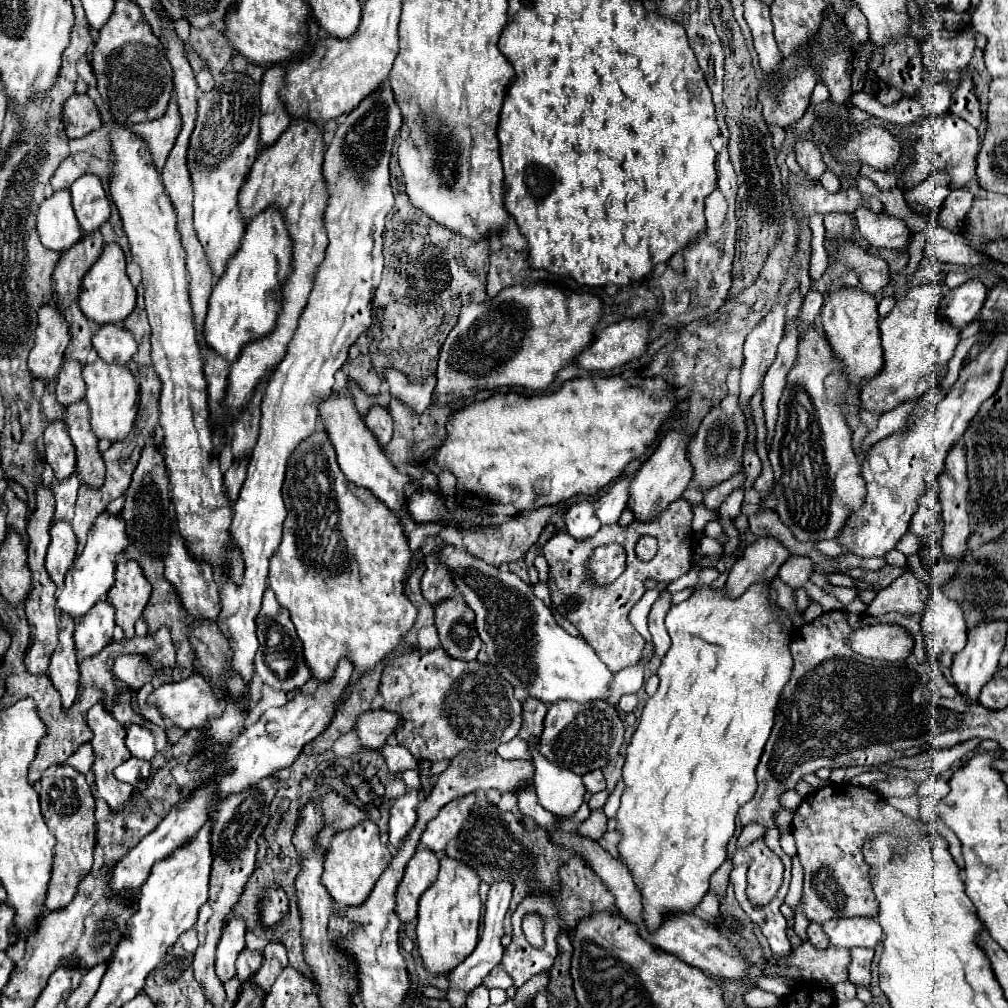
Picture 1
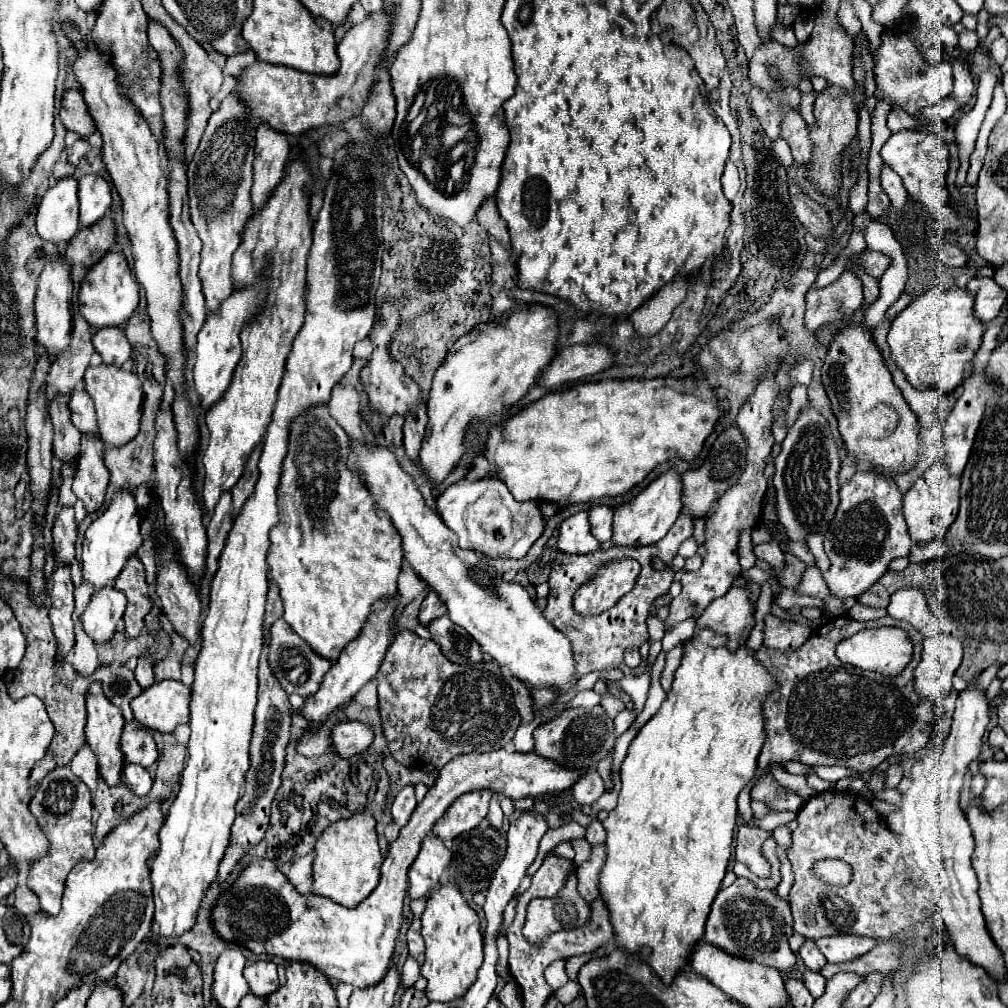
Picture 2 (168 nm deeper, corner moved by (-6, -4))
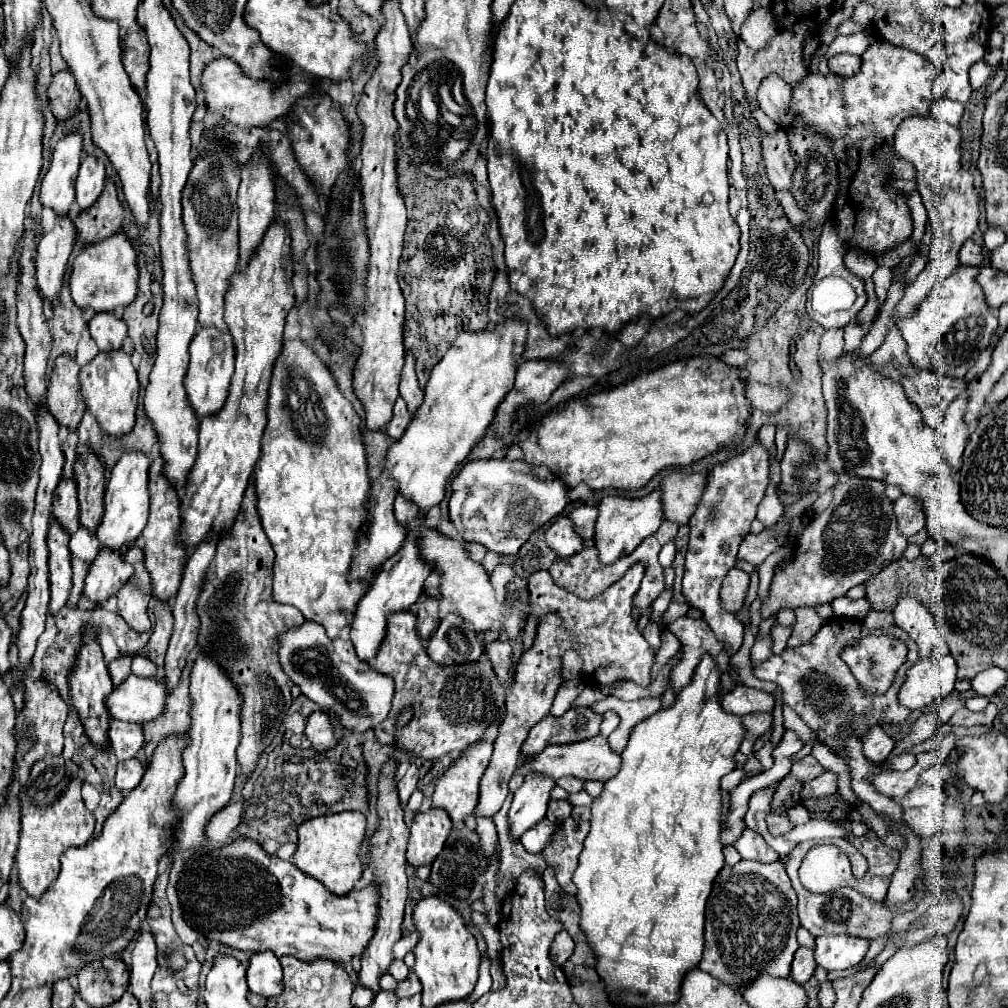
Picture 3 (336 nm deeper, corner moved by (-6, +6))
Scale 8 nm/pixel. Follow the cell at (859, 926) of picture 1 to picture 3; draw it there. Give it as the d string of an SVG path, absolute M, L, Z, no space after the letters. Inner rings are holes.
M822 935L822 937L816 937L814 959L820 967L824 967L828 971L850 969L864 959L868 945L870 945L870 941L862 939L862 937Z

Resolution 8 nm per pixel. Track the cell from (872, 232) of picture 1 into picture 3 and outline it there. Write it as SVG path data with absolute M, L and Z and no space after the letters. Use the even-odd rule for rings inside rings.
M968 239L968 241L962 245L962 249L960 249L960 253L958 253L958 259L960 259L960 263L964 263L964 265L978 265L978 263L982 261L982 247L976 245L972 239Z

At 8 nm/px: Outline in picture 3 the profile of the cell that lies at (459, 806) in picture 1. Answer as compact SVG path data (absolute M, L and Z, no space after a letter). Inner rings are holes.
M486 741L486 743L478 745L476 749L468 751L464 757L460 757L460 761L456 765L446 769L446 773L438 779L436 789L432 793L432 807L444 809L454 823L462 823L468 815L472 815L478 805L478 799L480 799L480 779L488 767L490 755L492 755L492 743Z

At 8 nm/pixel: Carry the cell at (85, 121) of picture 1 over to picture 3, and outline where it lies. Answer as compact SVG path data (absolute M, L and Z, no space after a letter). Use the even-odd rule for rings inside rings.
M60 71L54 75L54 79L48 87L48 97L50 97L52 113L56 115L58 121L66 121L80 111L82 95L80 95L76 79L70 71Z

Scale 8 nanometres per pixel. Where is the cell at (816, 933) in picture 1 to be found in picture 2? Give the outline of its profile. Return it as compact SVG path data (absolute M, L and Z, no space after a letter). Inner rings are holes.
M810 939L804 941L804 945L800 947L798 955L800 955L802 963L806 965L806 969L810 969L810 971L820 971L826 965L826 957L820 953L816 943L810 941Z

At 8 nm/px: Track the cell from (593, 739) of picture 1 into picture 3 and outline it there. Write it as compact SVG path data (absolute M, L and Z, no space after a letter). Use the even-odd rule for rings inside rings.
M572 707L560 717L544 717L538 721L524 743L522 755L540 753L546 745L568 745L600 735L602 715L590 707Z

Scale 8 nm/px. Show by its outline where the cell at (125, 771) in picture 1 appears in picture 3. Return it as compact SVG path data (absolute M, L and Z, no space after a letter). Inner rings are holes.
M134 757L124 763L118 763L116 773L116 787L122 791L132 791L136 785L140 785L140 779L144 777L144 765Z

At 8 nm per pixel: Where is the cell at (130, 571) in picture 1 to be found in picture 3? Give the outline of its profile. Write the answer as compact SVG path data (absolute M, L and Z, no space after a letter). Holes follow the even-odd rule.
M130 547L124 553L124 561L134 567L134 575L128 579L128 583L118 591L118 613L124 617L124 621L138 633L150 631L150 619L146 615L148 603L152 599L152 585L150 575L144 567L144 553L138 547Z

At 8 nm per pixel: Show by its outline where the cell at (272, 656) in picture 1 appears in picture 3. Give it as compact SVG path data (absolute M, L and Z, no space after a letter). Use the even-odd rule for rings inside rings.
M306 621L280 633L278 657L284 673L292 679L292 683L298 685L308 699L338 715L340 723L348 729L362 733L376 727L388 715L394 695L392 679L382 677L370 665L364 665L364 661L356 661L352 643L342 639L328 639L322 625Z

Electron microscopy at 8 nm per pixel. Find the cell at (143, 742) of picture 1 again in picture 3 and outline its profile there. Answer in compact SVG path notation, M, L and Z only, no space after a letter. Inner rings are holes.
M112 721L110 723L110 749L118 761L132 759L144 747L144 729L138 723Z

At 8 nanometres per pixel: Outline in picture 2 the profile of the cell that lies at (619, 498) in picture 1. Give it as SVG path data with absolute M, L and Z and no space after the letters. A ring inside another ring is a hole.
M598 505L592 507L588 511L588 521L592 527L592 535L596 535L596 539L600 539L600 543L610 541L612 537L612 509L606 505Z

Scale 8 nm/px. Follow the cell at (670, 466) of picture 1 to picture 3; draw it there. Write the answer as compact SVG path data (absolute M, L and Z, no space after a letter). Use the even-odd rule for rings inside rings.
M654 489L650 495L640 499L624 499L608 495L600 501L600 515L596 521L596 547L600 553L600 561L612 563L622 555L632 553L646 537L654 535L664 521L662 511L662 489Z

